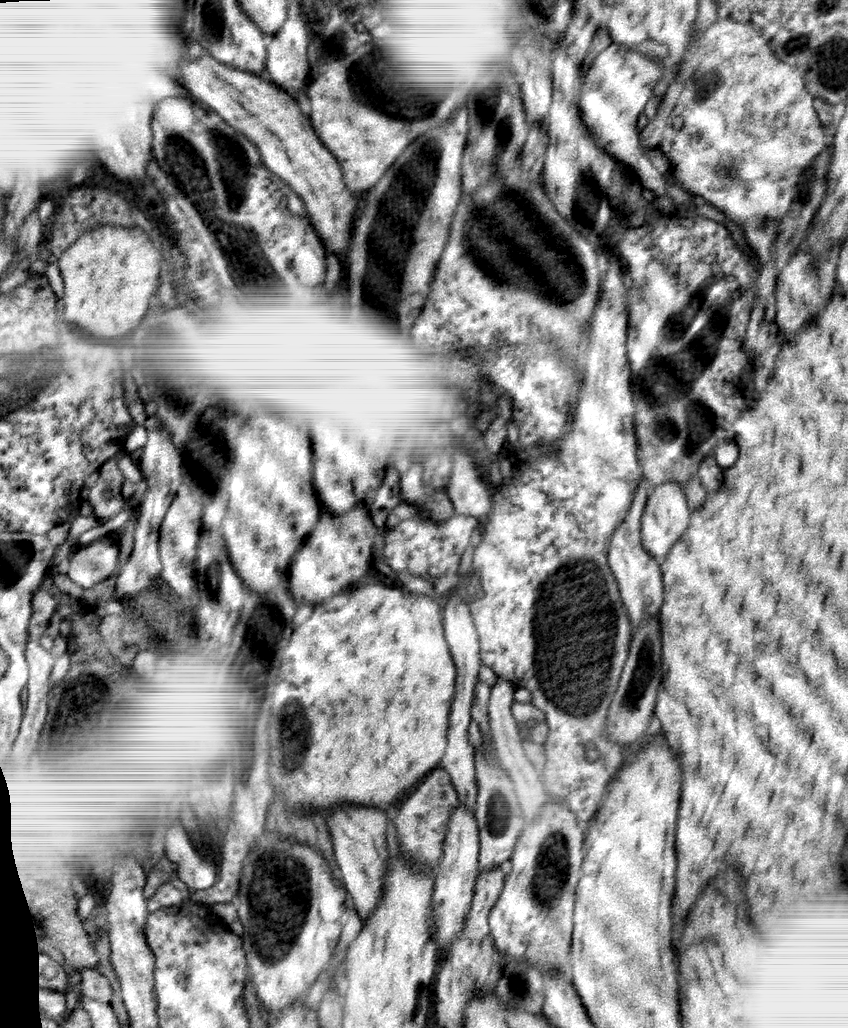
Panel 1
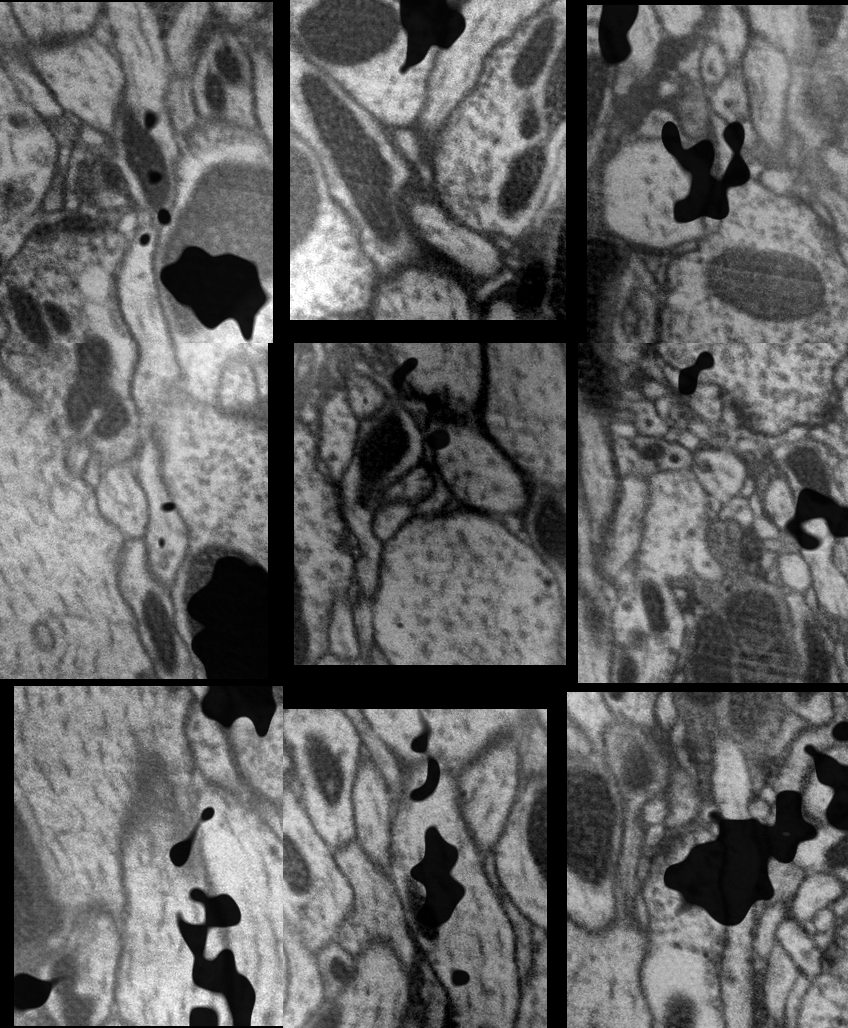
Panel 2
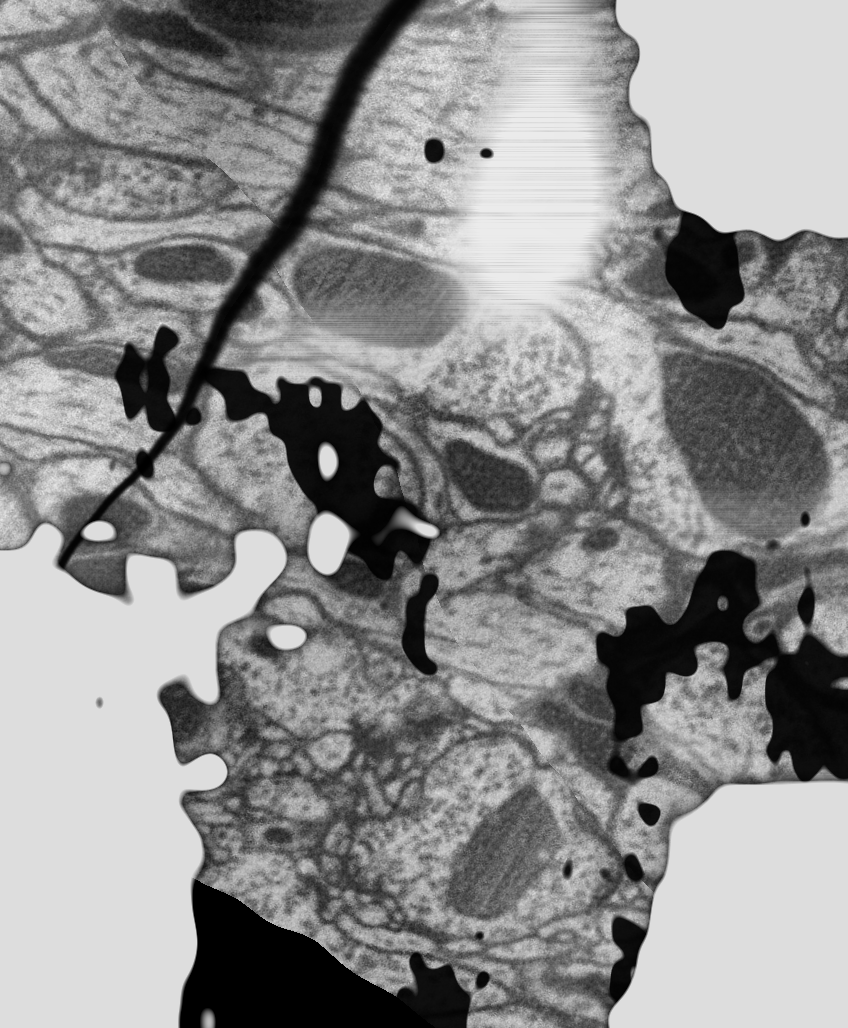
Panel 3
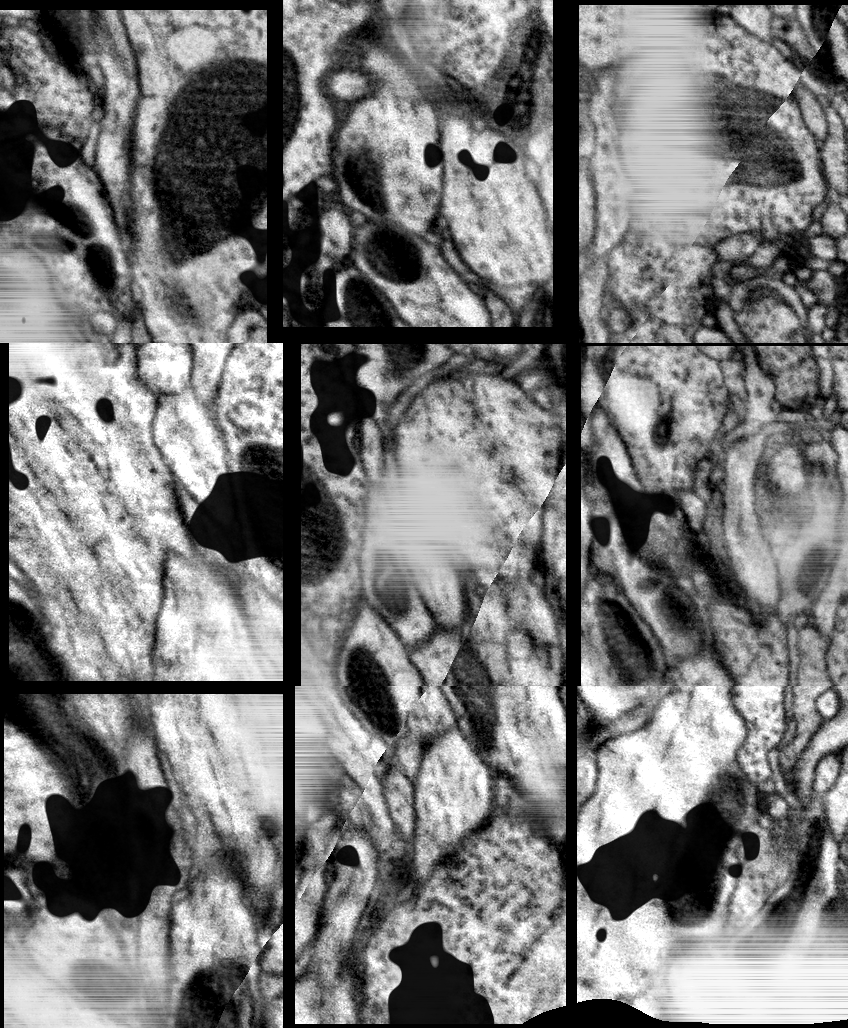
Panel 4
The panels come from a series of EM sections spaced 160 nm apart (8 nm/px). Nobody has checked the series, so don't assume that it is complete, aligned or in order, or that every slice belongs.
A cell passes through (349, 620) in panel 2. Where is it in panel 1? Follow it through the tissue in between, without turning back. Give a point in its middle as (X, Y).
(505, 734)

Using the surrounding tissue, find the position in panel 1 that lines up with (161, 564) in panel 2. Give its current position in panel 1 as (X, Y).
(636, 567)

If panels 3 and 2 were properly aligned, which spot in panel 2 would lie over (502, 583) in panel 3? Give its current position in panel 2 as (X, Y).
(471, 397)

